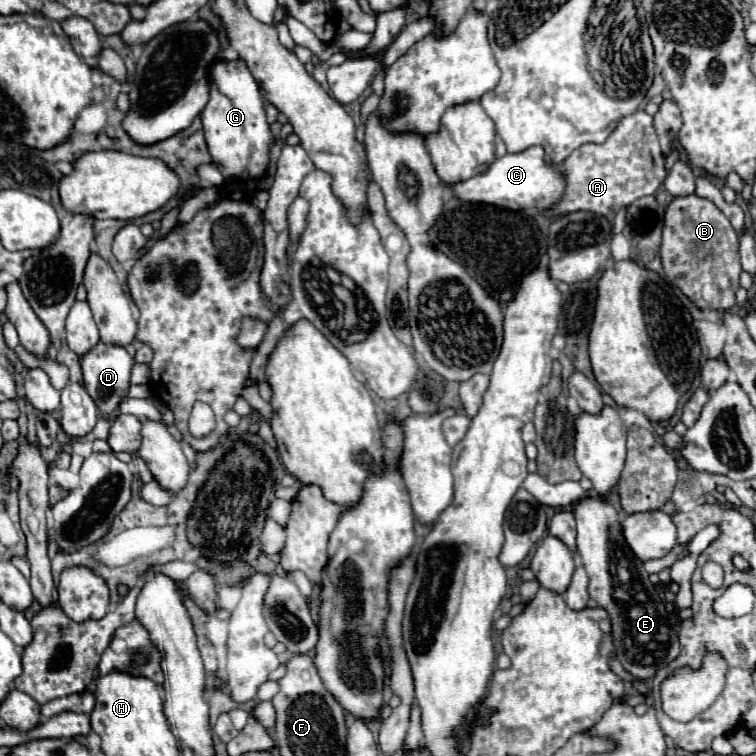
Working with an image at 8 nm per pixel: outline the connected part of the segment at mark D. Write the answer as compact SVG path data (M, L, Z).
M99 341L93 349L89 349L87 353L83 353L79 357L85 389L93 397L93 401L97 403L101 415L109 417L111 411L121 403L121 399L125 399L127 389L129 389L129 375L131 375L133 363L135 361L125 351L125 347L121 347L121 345L105 345L103 341Z

